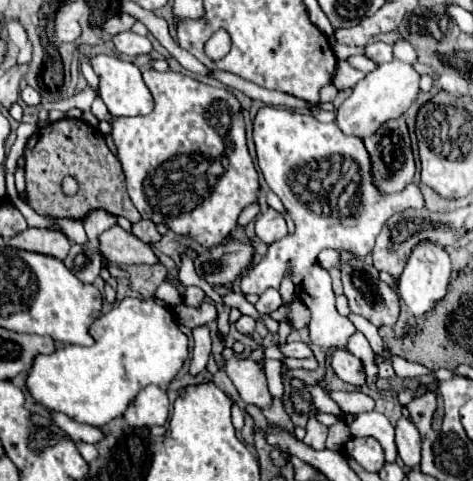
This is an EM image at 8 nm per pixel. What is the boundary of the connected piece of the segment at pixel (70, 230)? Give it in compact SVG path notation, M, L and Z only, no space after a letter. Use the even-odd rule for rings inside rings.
M53 219L53 221L57 221L63 227L65 235L73 243L87 243L87 235L83 231L83 223L81 221L75 221L75 219Z

